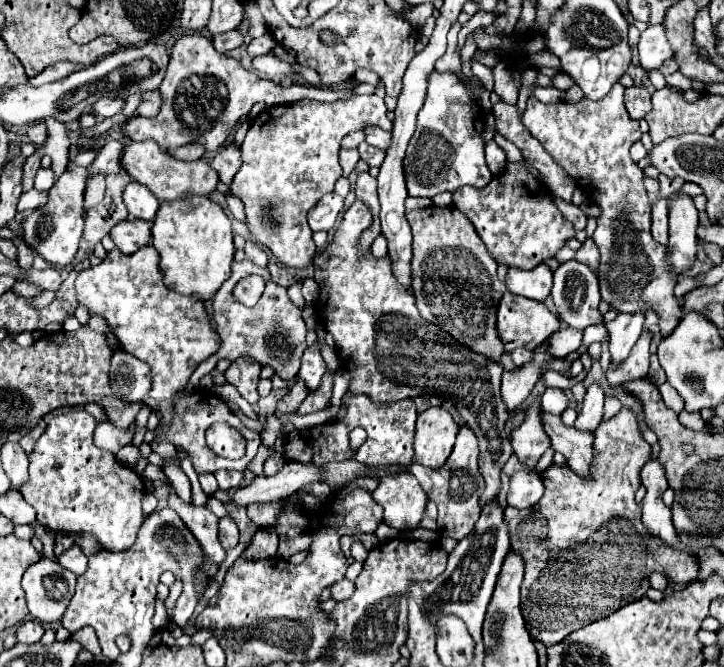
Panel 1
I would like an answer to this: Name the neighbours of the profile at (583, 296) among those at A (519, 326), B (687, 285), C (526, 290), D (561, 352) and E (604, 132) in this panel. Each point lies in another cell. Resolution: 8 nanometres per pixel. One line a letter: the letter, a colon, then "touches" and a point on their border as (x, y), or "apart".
A: touches (559, 319)
B: apart
C: touches (552, 283)
D: touches (572, 327)
E: touches (598, 286)

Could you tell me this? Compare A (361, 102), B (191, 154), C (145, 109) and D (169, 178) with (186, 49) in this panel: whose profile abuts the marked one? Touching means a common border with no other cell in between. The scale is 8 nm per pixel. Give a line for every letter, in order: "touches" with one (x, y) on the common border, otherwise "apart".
A: touches (287, 103)
B: touches (191, 143)
C: touches (155, 112)
D: touches (153, 141)

